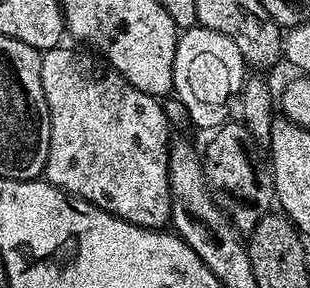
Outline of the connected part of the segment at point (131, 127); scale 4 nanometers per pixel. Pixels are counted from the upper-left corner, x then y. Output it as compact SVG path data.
M67 47L42 53L41 86L51 115L45 179L137 226L162 229L171 218L167 150L173 139L162 103L137 90L98 55Z

